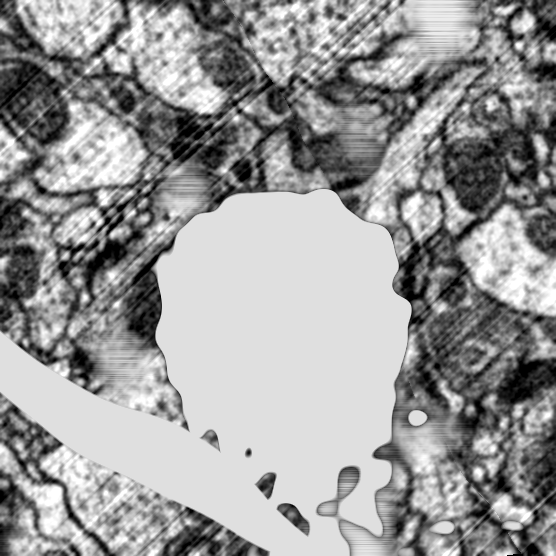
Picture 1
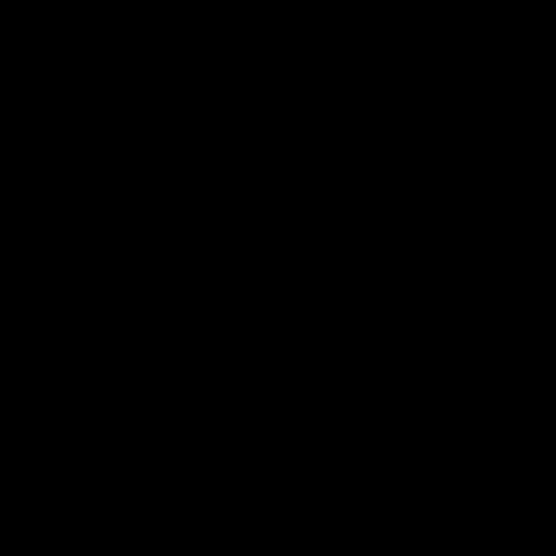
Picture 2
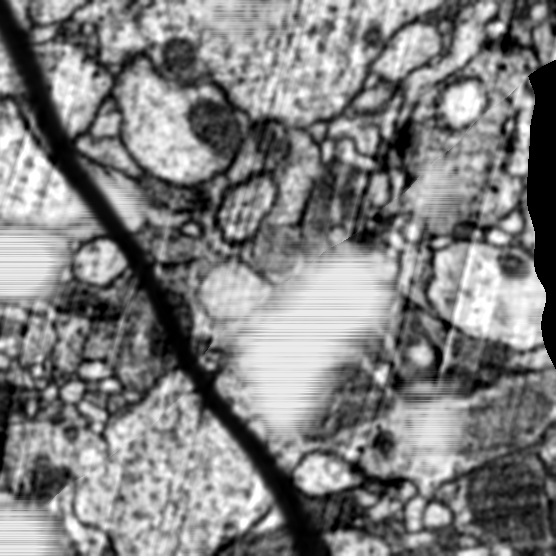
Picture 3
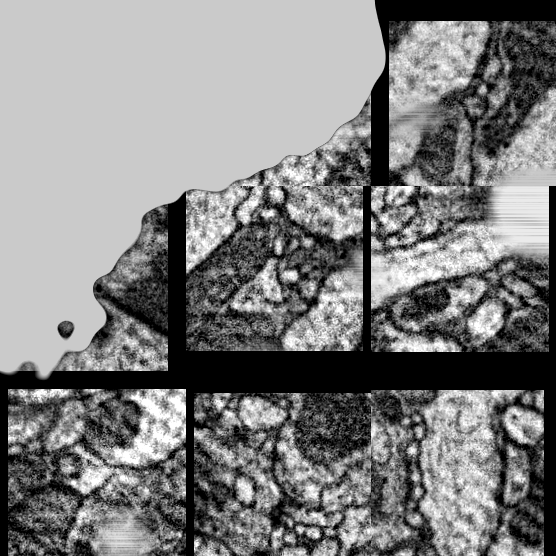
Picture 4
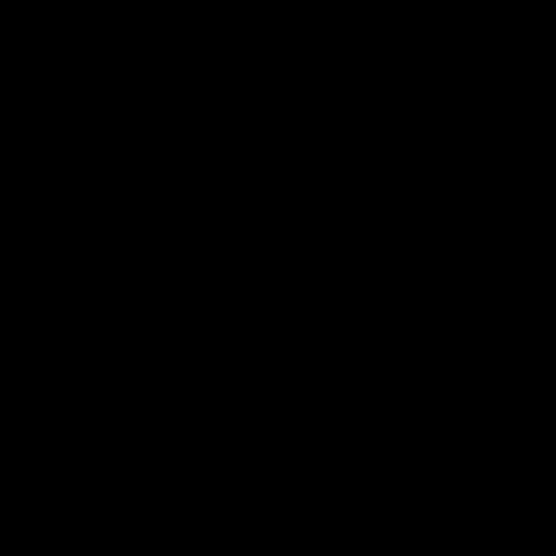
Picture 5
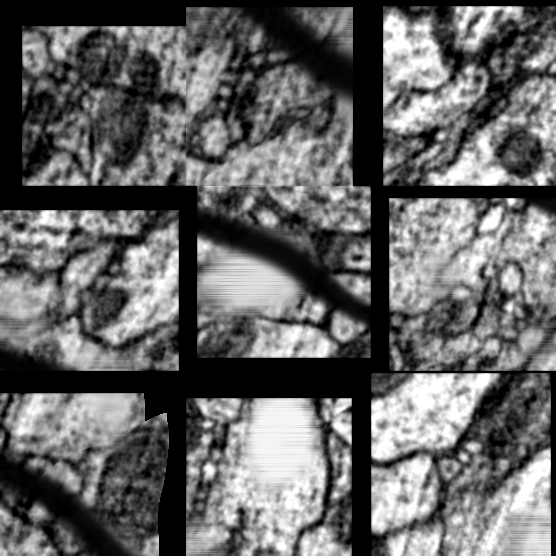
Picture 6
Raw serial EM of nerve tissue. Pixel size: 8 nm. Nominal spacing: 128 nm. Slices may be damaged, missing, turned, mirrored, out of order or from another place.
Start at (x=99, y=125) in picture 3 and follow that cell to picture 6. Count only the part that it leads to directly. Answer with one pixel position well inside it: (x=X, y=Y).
(x=422, y=114)

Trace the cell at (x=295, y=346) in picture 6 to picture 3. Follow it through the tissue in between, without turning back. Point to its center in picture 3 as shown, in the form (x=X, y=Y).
(x=497, y=295)

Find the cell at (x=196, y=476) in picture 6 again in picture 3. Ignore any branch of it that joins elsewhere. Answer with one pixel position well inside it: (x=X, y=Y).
(x=503, y=503)

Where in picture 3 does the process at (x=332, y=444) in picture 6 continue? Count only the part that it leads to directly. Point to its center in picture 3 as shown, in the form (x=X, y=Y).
(x=348, y=551)

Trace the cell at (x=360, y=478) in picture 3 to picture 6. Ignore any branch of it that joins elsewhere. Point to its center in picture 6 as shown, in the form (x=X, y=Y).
(x=29, y=48)

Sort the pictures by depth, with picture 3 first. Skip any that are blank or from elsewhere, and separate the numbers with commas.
3, 1, 4, 6

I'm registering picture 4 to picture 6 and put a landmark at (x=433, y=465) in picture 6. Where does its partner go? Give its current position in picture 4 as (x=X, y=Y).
(x=456, y=105)

